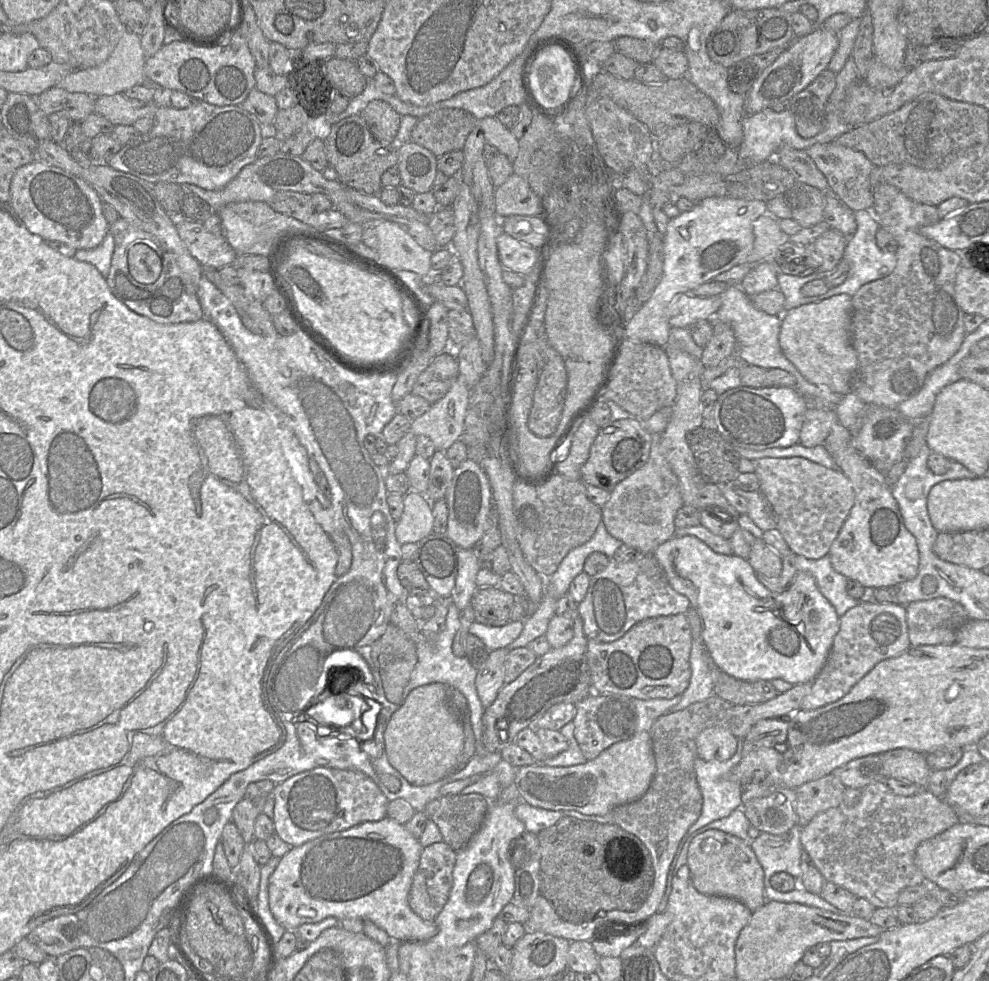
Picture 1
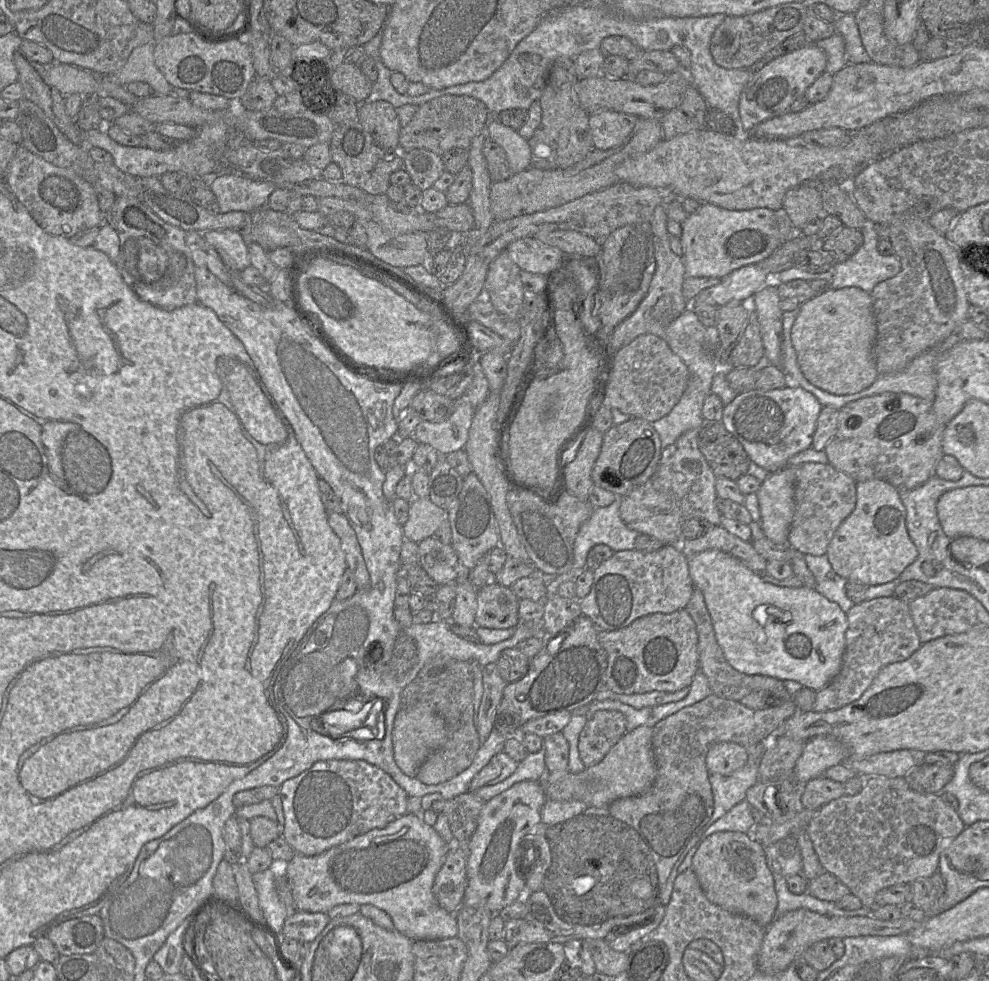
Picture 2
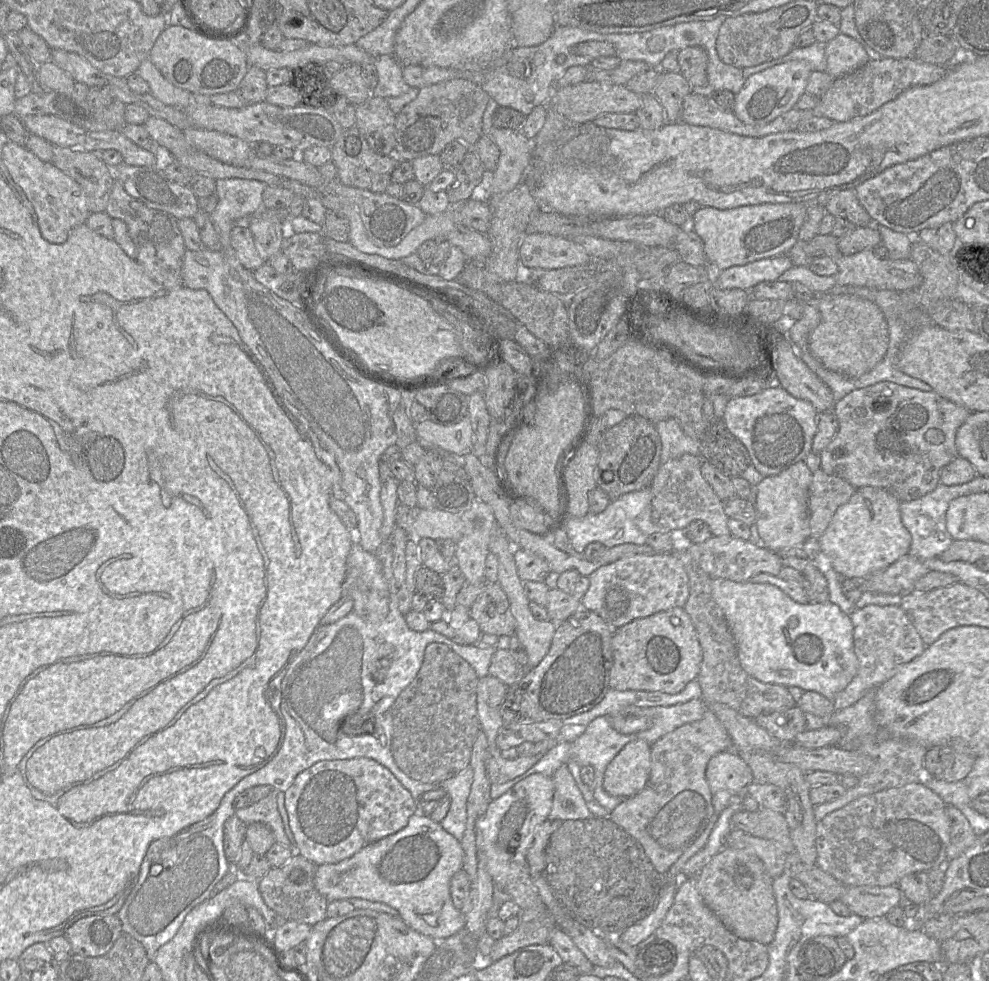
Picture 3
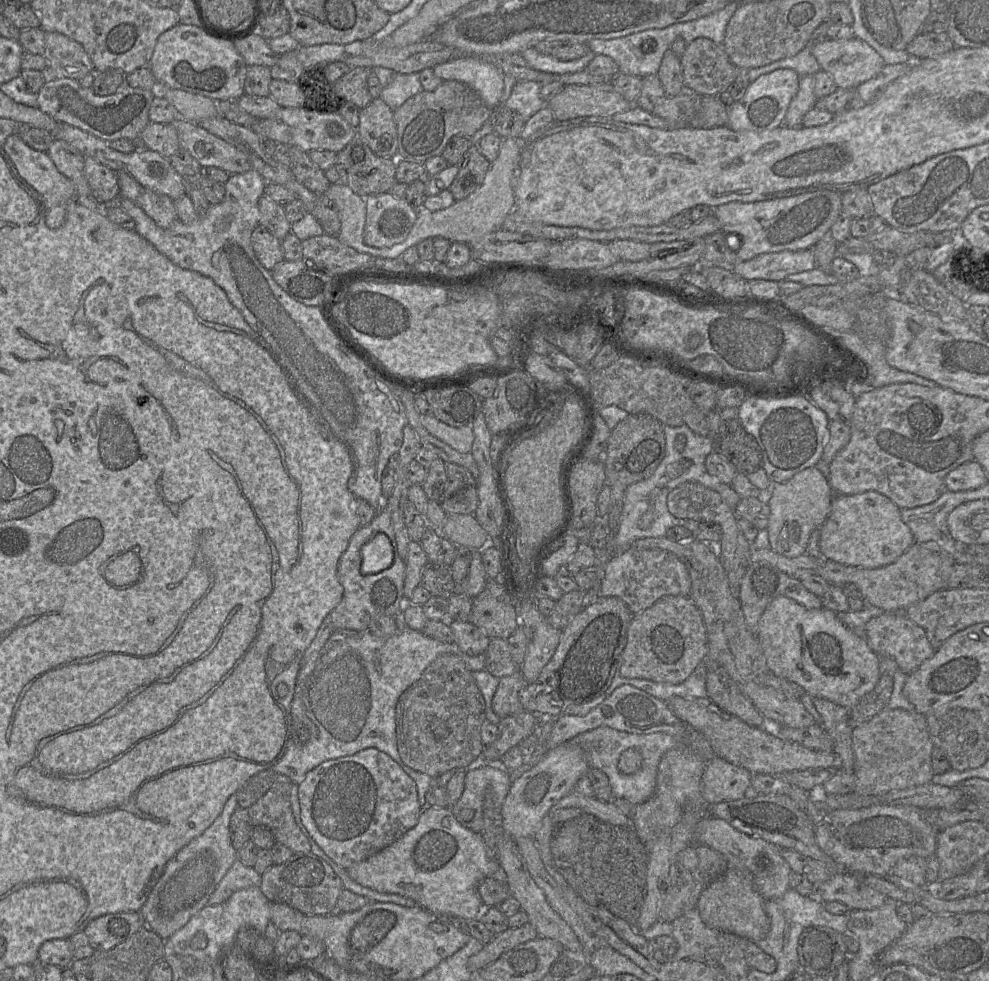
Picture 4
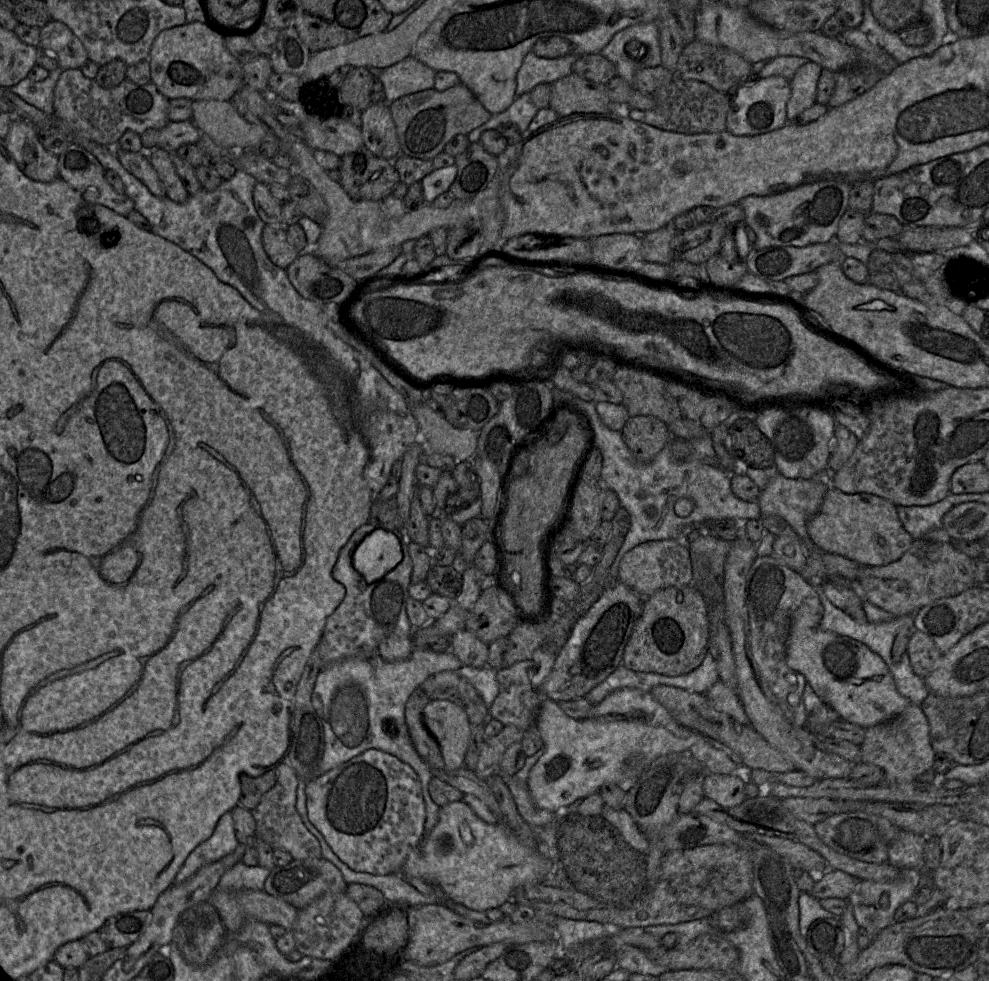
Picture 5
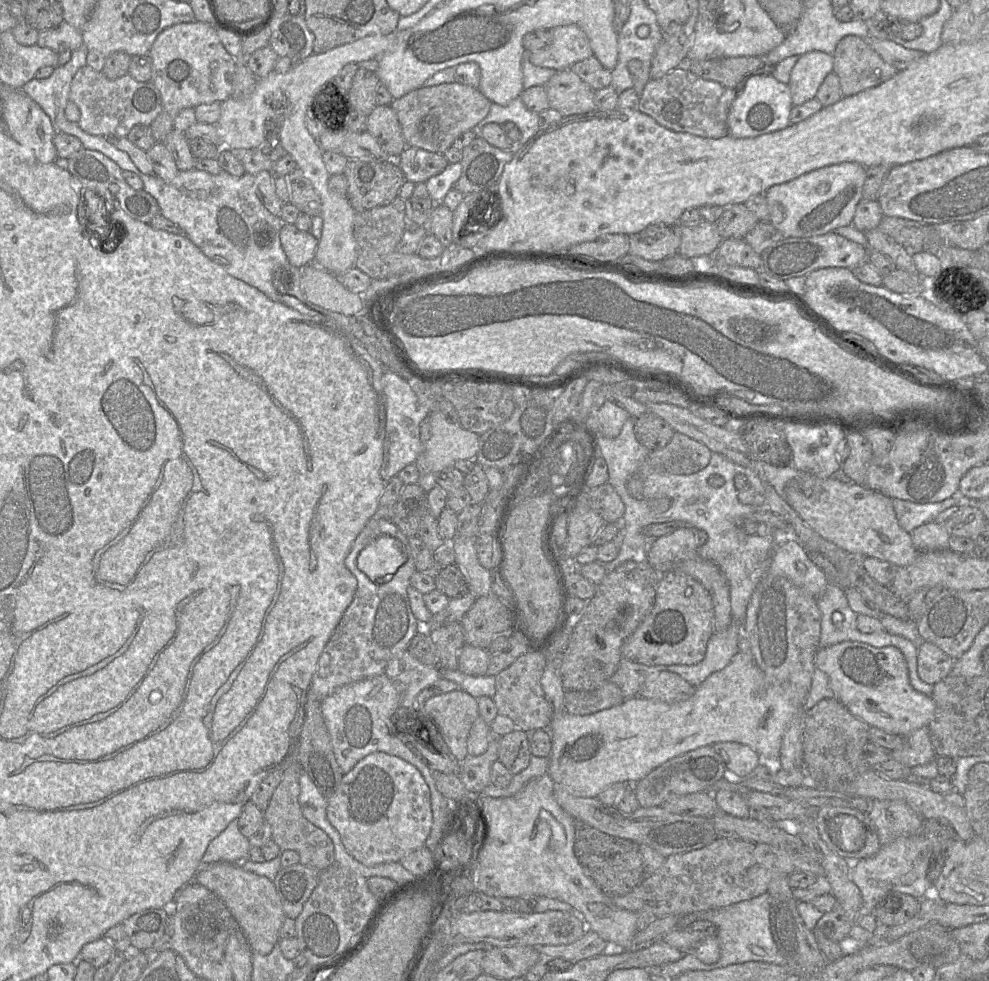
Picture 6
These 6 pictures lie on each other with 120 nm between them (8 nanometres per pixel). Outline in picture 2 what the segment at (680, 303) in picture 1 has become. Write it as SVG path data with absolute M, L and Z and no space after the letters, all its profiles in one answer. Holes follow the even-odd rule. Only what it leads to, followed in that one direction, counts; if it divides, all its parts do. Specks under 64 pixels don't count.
M757 264L740 267L721 278L715 286L698 293L689 301L688 309L693 309L693 305L720 307L731 301L743 301L766 285L766 277L767 273Z

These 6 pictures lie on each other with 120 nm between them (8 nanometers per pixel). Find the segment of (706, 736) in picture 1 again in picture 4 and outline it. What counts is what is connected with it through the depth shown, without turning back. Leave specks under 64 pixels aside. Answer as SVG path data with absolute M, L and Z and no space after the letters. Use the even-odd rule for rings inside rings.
M714 756L707 762L702 776L702 796L709 805L739 800L751 785L752 776L746 768Z

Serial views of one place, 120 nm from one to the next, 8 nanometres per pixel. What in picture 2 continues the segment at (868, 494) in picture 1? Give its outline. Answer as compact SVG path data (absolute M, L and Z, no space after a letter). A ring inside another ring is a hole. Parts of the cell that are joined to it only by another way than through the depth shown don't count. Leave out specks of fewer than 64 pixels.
M878 479L857 482L856 506L836 530L826 554L834 572L847 581L875 586L899 579L903 571L916 560L918 551L907 531L906 509L898 489Z

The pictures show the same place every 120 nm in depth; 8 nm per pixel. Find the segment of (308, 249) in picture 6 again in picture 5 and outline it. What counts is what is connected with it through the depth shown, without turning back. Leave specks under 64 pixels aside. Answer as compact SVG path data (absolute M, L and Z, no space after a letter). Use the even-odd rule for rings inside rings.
M265 225L262 243L271 262L283 269L286 269L300 254L288 243L284 225Z

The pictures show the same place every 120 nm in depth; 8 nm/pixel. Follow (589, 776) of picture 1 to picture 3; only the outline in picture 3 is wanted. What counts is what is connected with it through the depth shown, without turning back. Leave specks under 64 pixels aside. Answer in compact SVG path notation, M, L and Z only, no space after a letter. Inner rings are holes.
M645 740L628 742L607 765L602 786L619 798L626 798L643 790L649 780L651 746Z

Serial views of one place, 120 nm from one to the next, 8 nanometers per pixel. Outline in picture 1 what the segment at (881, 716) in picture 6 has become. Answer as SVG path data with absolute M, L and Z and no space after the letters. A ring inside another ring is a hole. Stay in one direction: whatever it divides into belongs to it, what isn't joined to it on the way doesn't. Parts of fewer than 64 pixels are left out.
M673 536L659 545L652 555L663 568L670 586L686 596L701 620L701 640L716 667L739 680L783 679L793 685L812 683L824 666L840 617L819 591L814 578L798 571L786 591L771 591L757 579L747 559L714 552L694 536Z

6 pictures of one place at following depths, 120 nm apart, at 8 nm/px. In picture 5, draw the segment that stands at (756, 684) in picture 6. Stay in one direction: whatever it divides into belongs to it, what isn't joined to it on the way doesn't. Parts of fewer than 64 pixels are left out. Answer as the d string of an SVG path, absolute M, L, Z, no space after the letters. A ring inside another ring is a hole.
M718 680L704 694L714 709L741 725L751 725L737 691ZM543 698L534 727L541 735L546 751L530 770L527 785L536 806L553 813L575 808L605 783L615 783L627 791L651 762L670 753L687 752L693 744L693 737L678 737L664 727L624 717L574 719L562 711L558 702L548 698Z

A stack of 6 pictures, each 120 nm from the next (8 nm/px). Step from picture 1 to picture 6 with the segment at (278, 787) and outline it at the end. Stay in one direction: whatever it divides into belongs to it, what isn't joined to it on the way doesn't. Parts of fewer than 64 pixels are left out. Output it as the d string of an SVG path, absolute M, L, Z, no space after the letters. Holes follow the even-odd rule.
M374 752L361 759L353 769L344 774L339 786L329 797L327 797L327 818L332 826L338 831L347 852L362 864L374 866L387 862L401 862L407 854L423 847L430 834L433 823L430 795L430 789L425 779L414 765L400 757L385 752Z

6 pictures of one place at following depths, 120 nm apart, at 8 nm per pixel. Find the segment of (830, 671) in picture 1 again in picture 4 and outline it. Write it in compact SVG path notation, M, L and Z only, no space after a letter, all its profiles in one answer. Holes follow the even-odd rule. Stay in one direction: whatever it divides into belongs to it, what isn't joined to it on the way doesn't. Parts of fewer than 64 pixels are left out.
M884 613L876 616L867 622L865 631L866 642L870 649L879 657L894 659L899 669L908 675L935 653L925 631L903 613Z

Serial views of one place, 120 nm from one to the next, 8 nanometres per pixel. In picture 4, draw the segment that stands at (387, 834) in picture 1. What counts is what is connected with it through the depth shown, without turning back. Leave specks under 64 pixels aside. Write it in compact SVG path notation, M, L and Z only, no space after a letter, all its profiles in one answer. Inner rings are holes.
M452 806L423 809L413 828L388 847L347 868L347 872L355 882L364 887L411 898L417 906L438 916L459 916L469 919L479 919L484 910L477 890L480 881L486 877L495 877L506 882L503 868L498 861L488 855L483 835L462 826L453 815Z

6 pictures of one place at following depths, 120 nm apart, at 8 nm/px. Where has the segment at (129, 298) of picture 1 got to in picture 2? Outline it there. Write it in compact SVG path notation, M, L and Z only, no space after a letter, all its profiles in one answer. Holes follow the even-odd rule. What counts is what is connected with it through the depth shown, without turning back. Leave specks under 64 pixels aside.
M116 197L104 222L116 230L120 252L115 265L124 282L142 301L166 311L198 303L195 265L186 244L186 232L164 222L142 200Z

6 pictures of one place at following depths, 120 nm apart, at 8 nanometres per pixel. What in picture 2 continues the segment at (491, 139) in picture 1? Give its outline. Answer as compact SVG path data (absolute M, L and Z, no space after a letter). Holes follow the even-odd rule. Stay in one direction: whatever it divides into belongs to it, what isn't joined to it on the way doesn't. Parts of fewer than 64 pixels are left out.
M498 119L489 126L489 137L505 151L512 174L530 167L531 151L528 140L520 136L517 130L502 124Z

